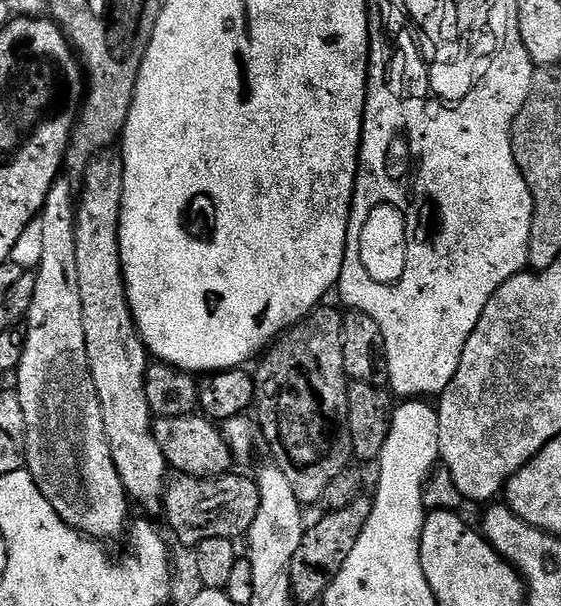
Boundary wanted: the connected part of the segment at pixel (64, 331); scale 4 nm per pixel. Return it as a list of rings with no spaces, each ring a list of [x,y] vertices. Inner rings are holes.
[[[65,180],[54,182],[40,215],[44,253],[36,267],[36,296],[32,296],[32,308],[27,312],[24,323],[26,343],[16,371],[16,393],[20,396],[20,408],[24,408],[25,469],[34,477],[44,500],[52,504],[64,524],[79,530],[88,538],[107,540],[118,538],[121,534],[123,537],[127,533],[132,502],[116,472],[116,464],[112,464],[112,452],[104,432],[104,412],[100,412],[100,396],[96,396],[96,384],[88,364],[84,312],[80,304],[80,271],[76,268],[77,223],[75,189],[73,192]]]

